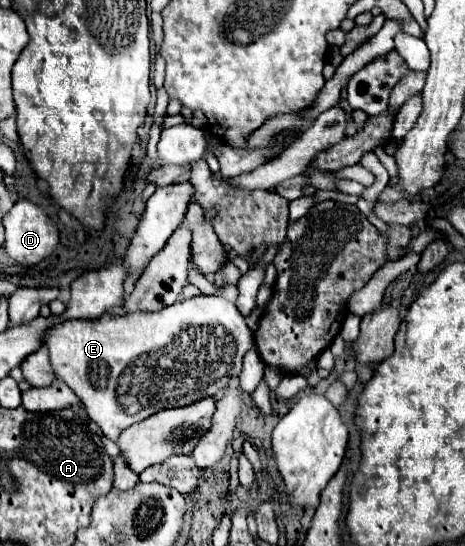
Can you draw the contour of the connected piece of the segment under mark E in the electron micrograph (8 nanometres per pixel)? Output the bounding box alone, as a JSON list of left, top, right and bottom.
[43,295,253,441]

